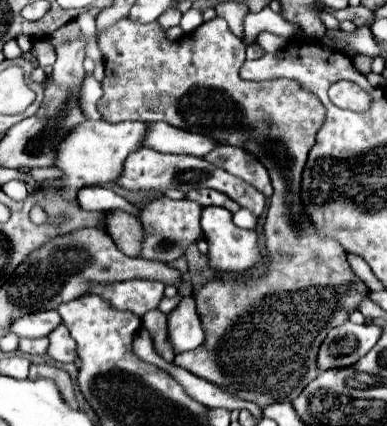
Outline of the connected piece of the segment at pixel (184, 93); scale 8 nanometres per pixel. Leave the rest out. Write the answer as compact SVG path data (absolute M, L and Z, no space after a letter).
M222 17L202 23L194 33L184 35L178 41L166 39L158 21L142 25L122 19L98 37L98 47L106 67L102 81L104 95L98 101L103 120L110 123L164 121L178 129L214 137L214 141L222 141L222 145L242 147L246 153L258 157L268 169L274 187L264 223L266 249L270 253L268 273L258 281L250 281L250 285L242 281L208 281L194 297L198 315L204 317L208 337L202 349L180 353L174 357L174 363L206 381L226 387L238 399L252 401L258 407L292 401L318 375L316 353L328 329L344 323L348 315L358 309L360 299L368 295L368 287L352 273L342 245L312 225L300 199L300 181L308 151L314 145L314 137L326 113L322 103L314 93L306 93L296 81L278 79L256 83L240 79L238 71L244 63L244 43L230 33Z

